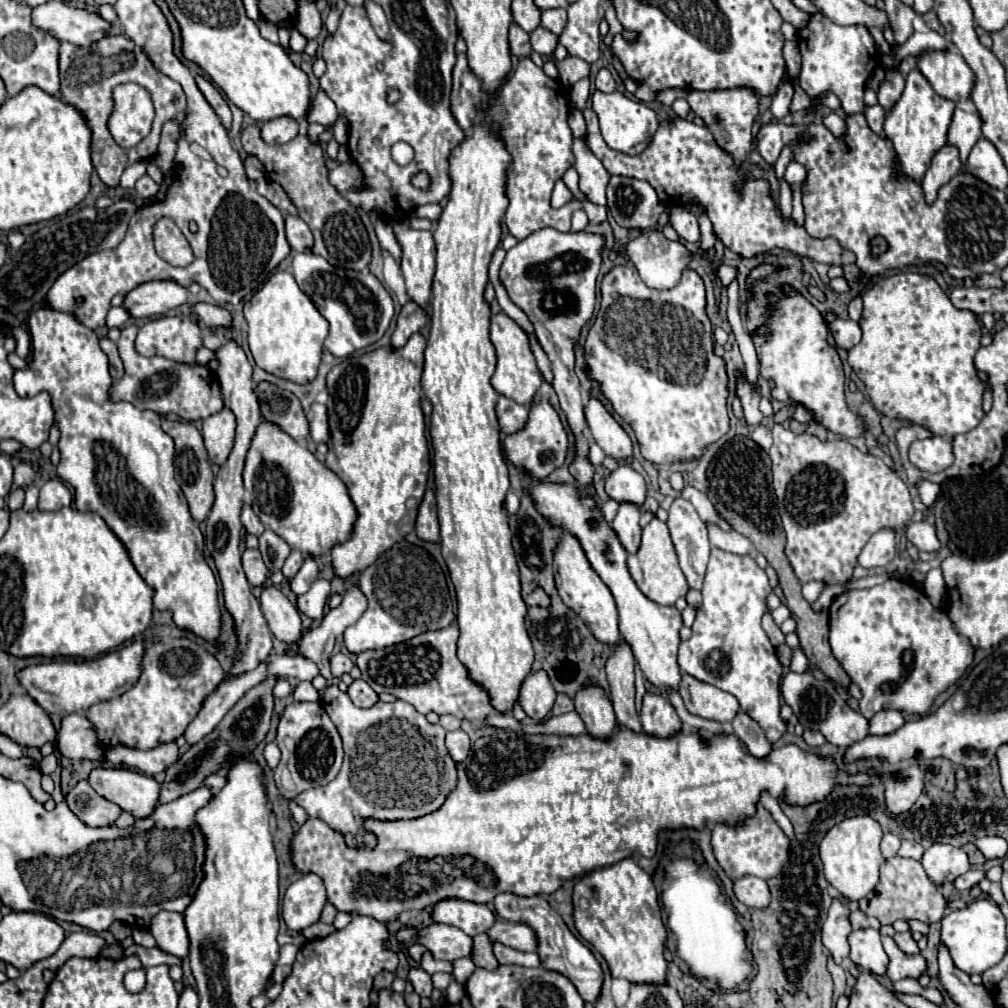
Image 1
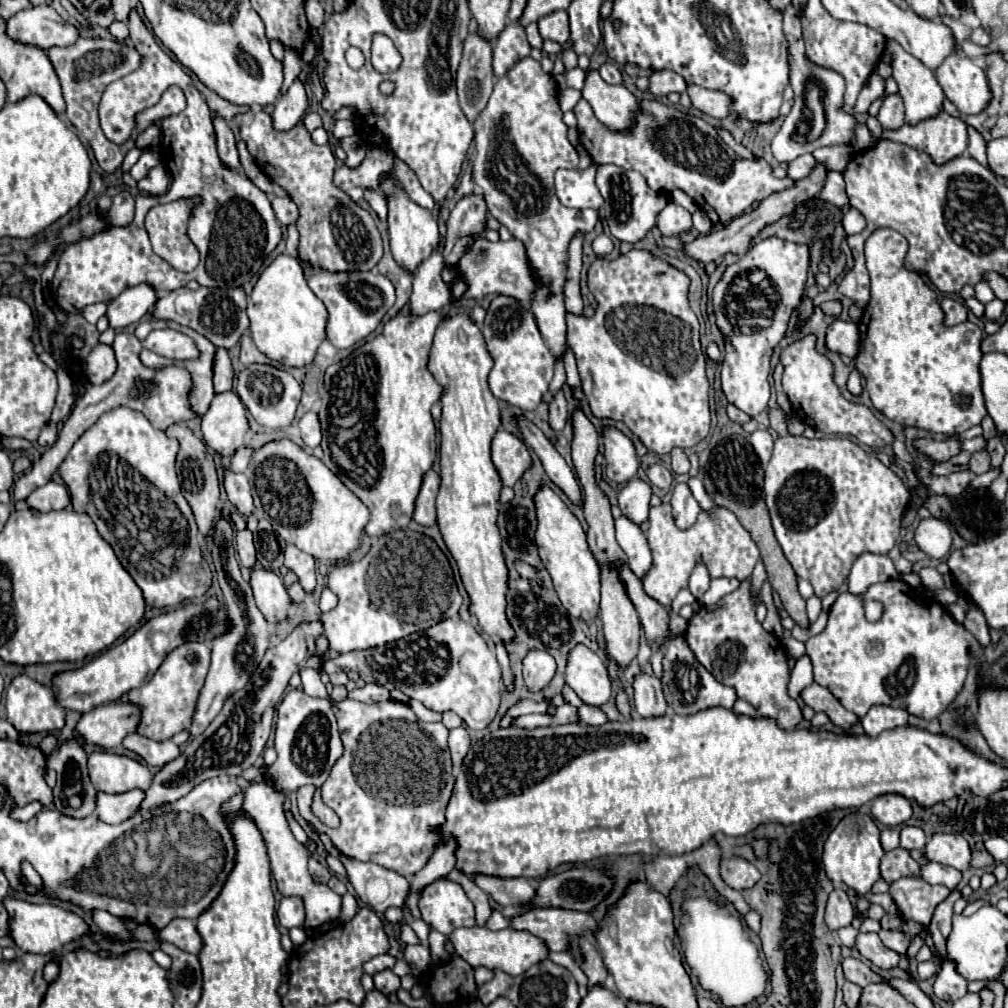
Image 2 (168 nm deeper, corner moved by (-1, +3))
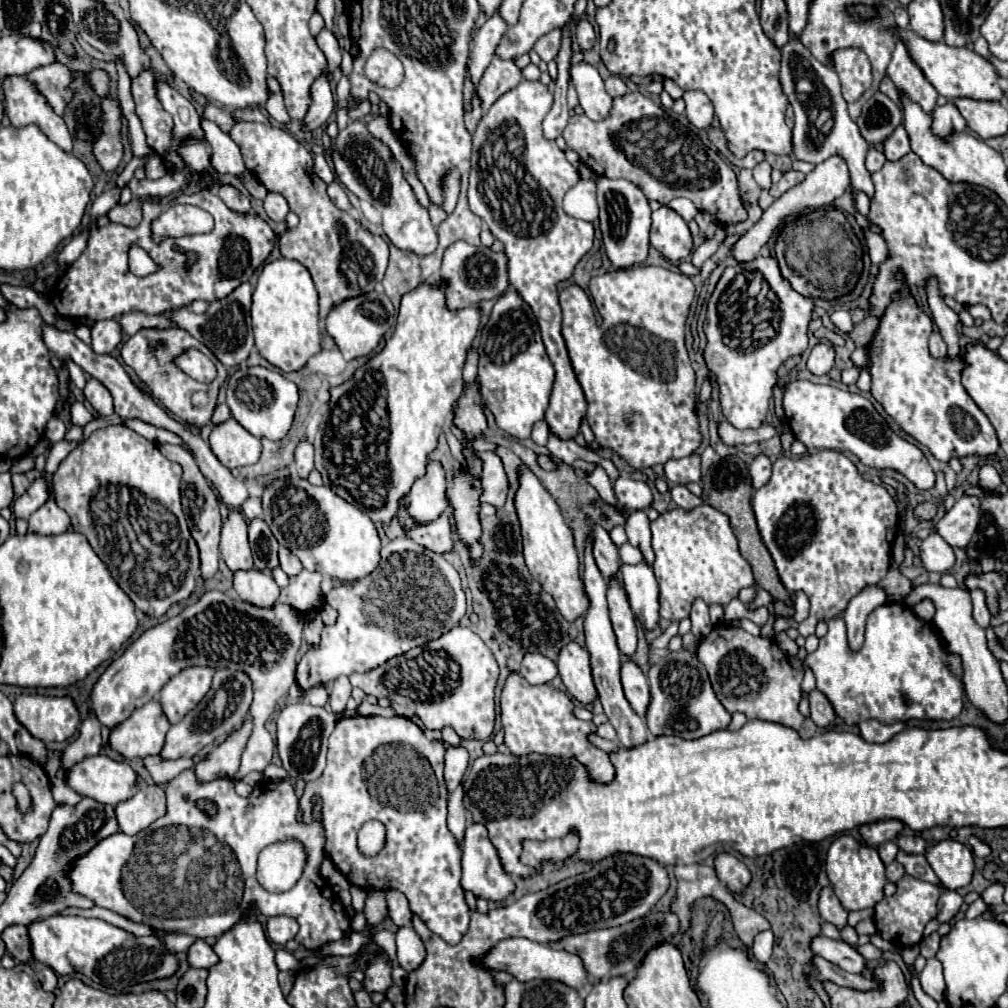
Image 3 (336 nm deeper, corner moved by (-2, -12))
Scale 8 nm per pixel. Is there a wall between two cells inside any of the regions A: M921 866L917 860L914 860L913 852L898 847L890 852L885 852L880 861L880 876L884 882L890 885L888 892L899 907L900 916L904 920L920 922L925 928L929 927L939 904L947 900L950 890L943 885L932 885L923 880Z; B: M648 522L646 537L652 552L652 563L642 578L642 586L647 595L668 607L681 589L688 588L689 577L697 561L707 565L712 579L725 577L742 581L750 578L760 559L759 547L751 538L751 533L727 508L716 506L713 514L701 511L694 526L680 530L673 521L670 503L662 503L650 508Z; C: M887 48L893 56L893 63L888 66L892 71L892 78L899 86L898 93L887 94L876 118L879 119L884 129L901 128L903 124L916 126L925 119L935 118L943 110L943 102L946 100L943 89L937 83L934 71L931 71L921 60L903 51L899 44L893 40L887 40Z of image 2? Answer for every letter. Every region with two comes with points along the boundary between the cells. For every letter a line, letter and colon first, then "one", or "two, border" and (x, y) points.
A: two, border (921, 877), (899, 878), (890, 885)
B: one
C: two, border (898, 92), (903, 102), (903, 118), (905, 122)

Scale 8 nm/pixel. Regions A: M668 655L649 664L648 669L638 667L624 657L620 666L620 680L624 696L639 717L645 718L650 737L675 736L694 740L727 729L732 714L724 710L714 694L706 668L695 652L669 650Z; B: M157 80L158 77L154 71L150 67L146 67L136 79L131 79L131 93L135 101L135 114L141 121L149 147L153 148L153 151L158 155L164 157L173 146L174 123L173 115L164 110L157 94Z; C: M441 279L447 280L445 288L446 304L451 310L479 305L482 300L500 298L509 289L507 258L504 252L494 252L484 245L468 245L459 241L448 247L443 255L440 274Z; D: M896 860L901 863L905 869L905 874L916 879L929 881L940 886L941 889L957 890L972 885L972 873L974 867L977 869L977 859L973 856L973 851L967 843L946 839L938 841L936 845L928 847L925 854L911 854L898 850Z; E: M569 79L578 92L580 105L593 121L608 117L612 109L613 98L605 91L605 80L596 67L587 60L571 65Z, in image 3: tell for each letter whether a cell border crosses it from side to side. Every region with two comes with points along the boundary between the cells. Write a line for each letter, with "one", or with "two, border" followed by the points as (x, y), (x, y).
A: two, border (646, 671), (649, 699), (647, 708), (644, 711), (645, 717)
B: one
C: one
D: two, border (925, 854), (927, 863), (943, 887)
E: one

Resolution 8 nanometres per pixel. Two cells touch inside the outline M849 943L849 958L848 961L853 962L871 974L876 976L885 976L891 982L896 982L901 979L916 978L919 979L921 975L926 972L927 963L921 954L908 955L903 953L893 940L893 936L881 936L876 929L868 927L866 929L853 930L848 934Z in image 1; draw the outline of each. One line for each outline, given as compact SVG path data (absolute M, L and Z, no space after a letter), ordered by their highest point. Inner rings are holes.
M868 927L853 930L848 934L849 958L871 974L886 976L888 957L881 943L881 934L878 930Z
M881 936L881 943L886 953L886 976L891 982L901 979L916 978L926 972L927 963L921 954L908 955L903 953L893 940L893 936Z

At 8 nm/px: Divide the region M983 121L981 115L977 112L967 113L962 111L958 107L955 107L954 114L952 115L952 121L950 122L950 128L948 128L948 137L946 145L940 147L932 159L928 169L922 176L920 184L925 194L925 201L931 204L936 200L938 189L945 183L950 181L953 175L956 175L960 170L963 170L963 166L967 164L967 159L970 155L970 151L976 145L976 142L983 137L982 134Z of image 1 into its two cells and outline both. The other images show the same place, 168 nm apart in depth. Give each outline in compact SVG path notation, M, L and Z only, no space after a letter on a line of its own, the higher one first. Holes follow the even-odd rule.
M955 107L950 128L948 128L947 142L959 149L962 166L967 164L971 149L983 137L982 126L983 121L980 114L967 113Z
M946 145L940 147L932 159L928 169L922 176L920 184L925 194L925 201L931 204L936 200L938 189L950 181L953 175L963 170L962 162L959 157L959 149L955 145Z

